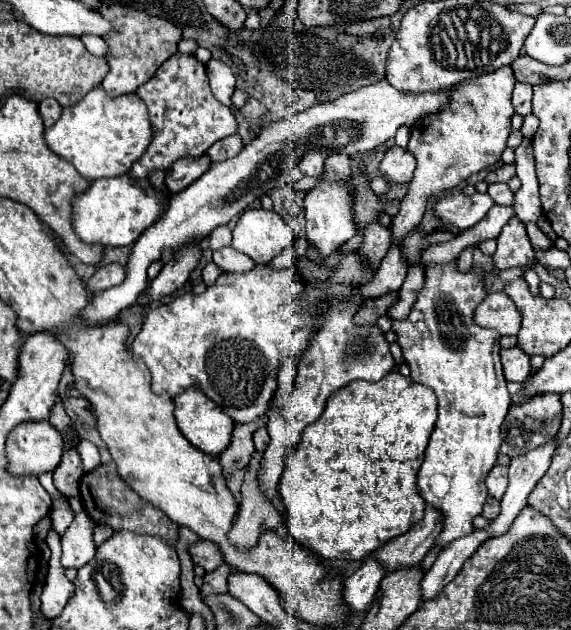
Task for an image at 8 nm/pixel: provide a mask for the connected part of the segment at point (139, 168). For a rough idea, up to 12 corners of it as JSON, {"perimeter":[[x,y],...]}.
{"perimeter":[[194,54],[170,56],[136,94],[154,126],[136,180],[202,156],[238,130]]}

